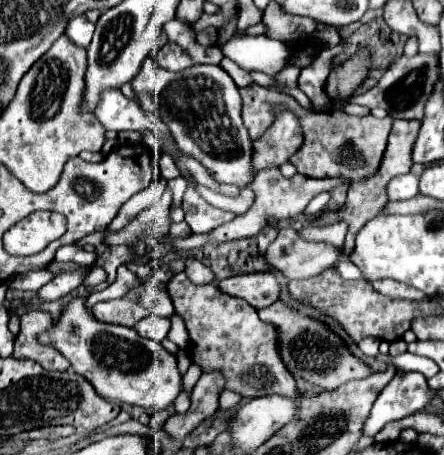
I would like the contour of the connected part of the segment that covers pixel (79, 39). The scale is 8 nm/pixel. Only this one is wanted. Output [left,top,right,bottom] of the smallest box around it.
[64,18,94,48]

